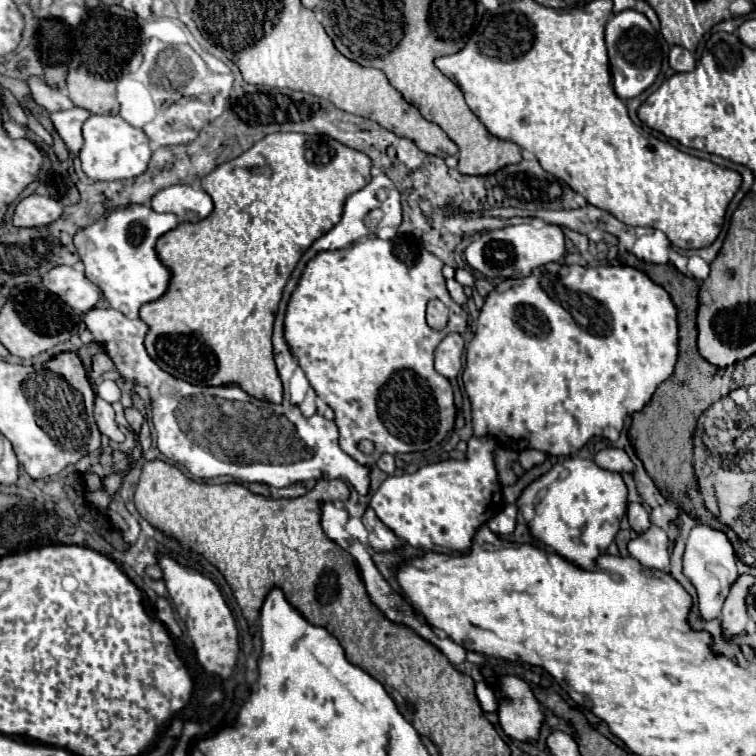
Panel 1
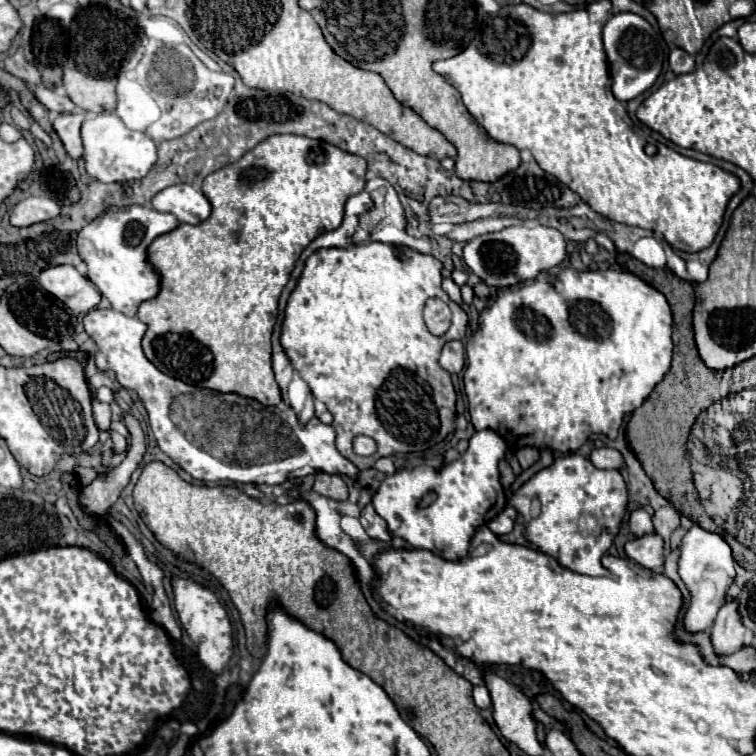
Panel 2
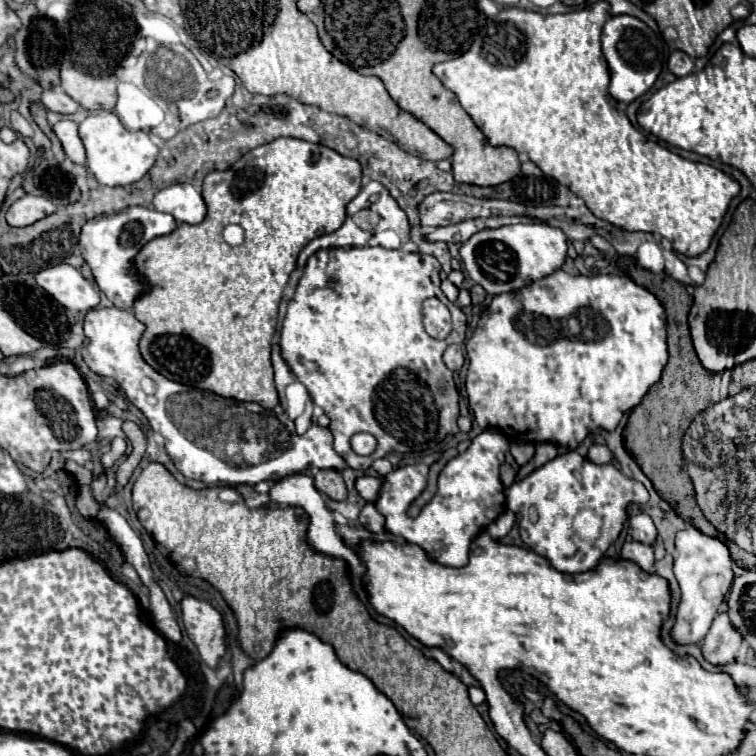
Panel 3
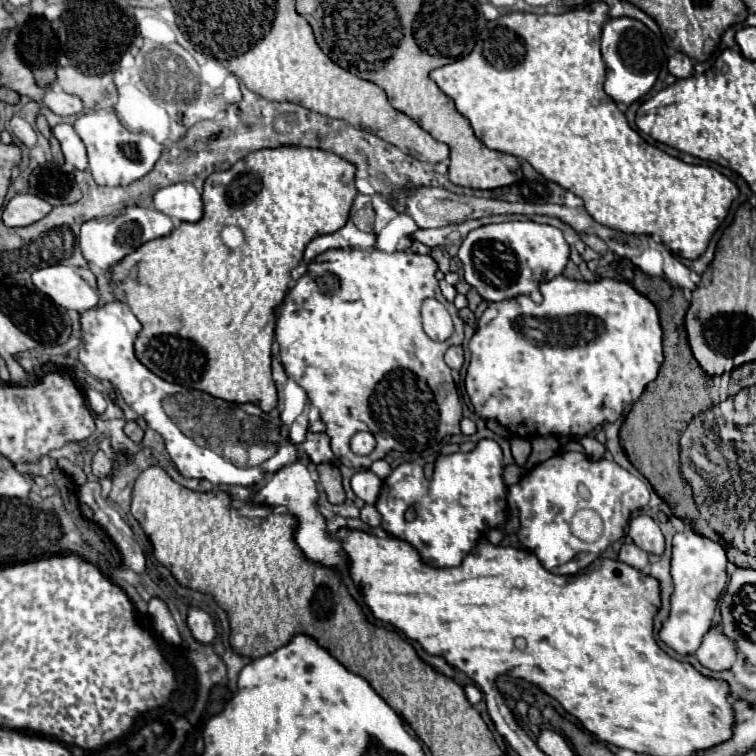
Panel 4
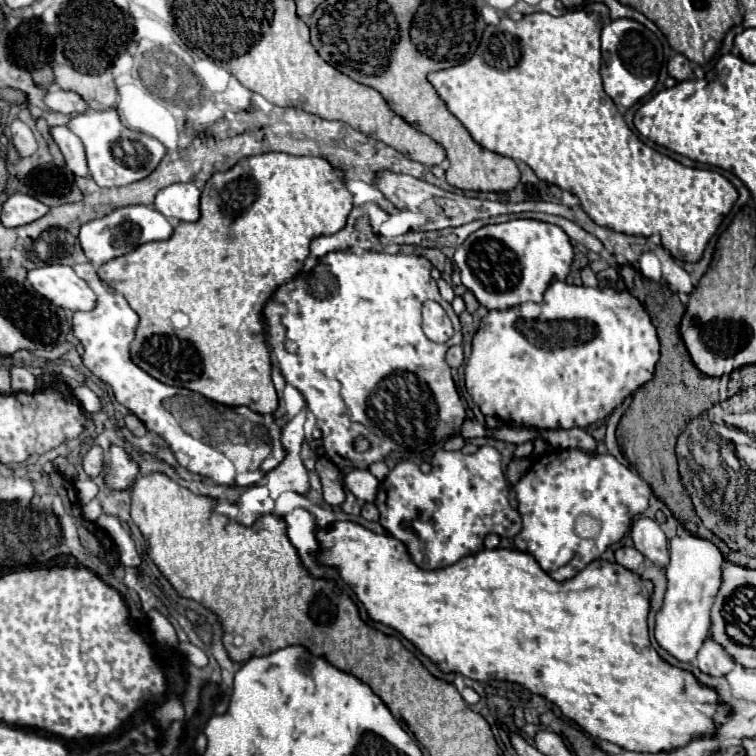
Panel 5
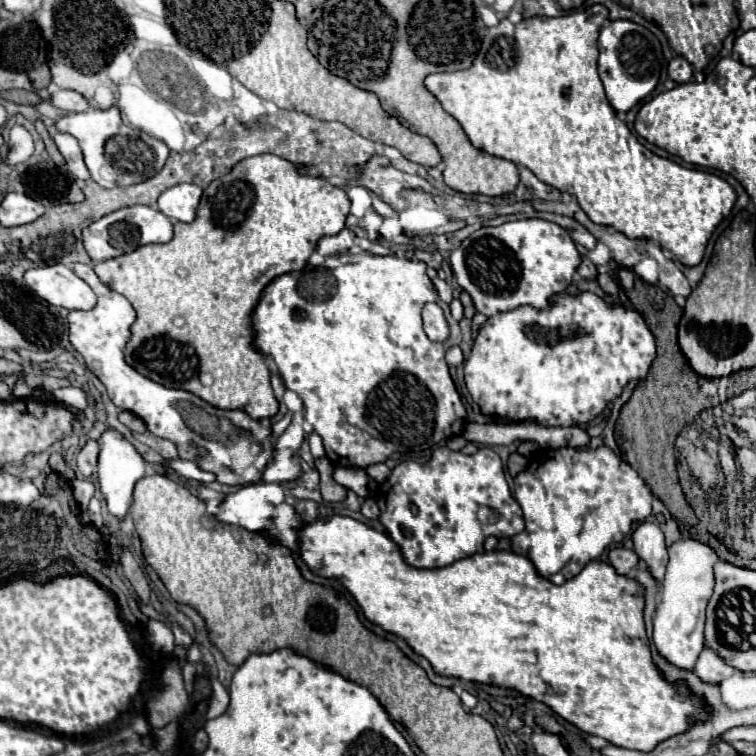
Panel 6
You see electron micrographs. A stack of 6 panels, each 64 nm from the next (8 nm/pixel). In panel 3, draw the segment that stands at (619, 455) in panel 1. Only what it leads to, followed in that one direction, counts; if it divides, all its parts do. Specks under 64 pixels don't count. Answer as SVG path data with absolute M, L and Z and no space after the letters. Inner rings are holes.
M592 444L588 448L588 458L594 462L594 464L606 464L612 460L612 452L608 450L608 446L602 446L602 444Z

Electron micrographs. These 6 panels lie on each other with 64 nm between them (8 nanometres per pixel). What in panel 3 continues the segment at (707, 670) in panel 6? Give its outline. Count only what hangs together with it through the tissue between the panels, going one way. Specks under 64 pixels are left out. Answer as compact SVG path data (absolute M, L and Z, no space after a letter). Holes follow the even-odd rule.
M726 612L716 616L708 634L702 640L702 656L706 662L714 666L724 666L728 662L738 661L739 654L754 654L734 628L730 628L730 620L726 620Z

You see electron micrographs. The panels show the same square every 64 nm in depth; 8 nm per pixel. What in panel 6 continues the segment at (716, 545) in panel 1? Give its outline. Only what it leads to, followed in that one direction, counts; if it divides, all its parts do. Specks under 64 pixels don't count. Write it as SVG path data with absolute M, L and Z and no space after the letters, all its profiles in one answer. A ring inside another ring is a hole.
M680 538L670 548L670 562L666 570L666 578L660 590L660 602L654 616L654 646L662 658L666 658L672 666L682 670L694 670L696 658L704 648L702 628L706 620L706 604L710 600L710 592L714 588L714 562L718 562L716 552L702 542Z

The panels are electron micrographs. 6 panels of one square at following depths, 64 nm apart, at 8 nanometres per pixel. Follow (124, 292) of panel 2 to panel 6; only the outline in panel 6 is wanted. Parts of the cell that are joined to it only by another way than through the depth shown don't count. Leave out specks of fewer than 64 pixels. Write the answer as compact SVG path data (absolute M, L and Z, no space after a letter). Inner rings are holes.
M150 206L122 208L84 228L84 248L88 250L92 262L102 262L102 260L122 256L126 252L136 250L142 244L164 244L170 240L172 240L170 220L160 210L154 210Z

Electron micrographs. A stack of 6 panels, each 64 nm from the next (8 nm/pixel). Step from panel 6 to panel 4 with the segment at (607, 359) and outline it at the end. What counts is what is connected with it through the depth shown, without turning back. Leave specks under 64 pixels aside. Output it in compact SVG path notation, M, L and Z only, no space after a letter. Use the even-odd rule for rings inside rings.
M556 276L556 278L542 284L542 296L544 296L542 304L534 304L526 296L518 296L514 300L504 300L502 304L490 304L486 308L486 312L478 320L480 328L476 330L476 334L470 340L470 354L472 356L470 356L470 364L466 370L466 392L474 404L474 410L484 420L488 420L488 418L498 420L516 438L520 436L520 438L532 440L536 434L540 434L540 436L588 434L604 420L614 422L628 404L634 404L640 398L646 384L650 384L658 376L658 368L664 360L664 356L662 356L662 328L660 328L658 312L656 312L654 304L646 296L638 294L628 282L618 282L618 280L610 280L610 278L602 278L602 280L596 280L590 284L590 282L568 280L566 276Z

